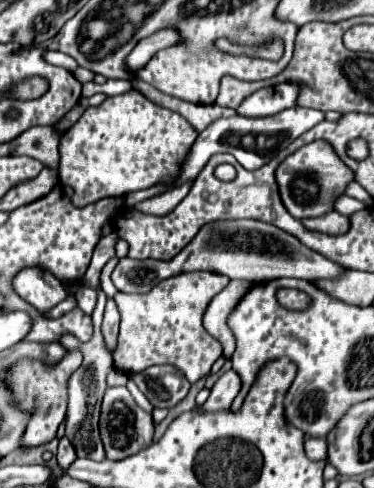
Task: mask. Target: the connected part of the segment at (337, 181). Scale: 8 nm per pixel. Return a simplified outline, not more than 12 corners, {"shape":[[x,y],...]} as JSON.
{"shape":[[318,139],[276,169],[292,217],[334,211],[354,171]]}

